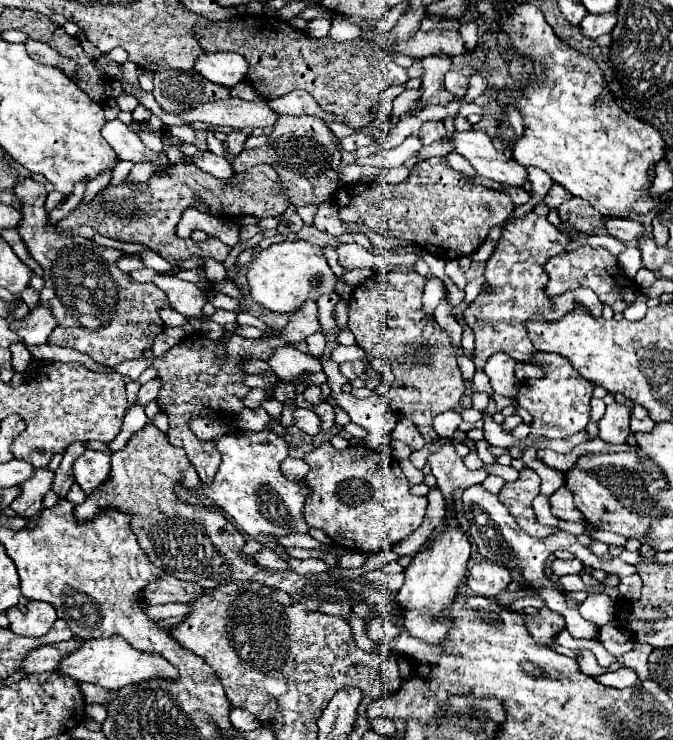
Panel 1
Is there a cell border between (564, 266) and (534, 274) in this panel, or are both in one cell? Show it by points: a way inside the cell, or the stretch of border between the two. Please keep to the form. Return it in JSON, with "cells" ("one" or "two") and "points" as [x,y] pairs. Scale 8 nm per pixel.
{"cells":"two","points":[[566,252],[555,258],[550,258],[545,263],[545,273],[549,274],[549,282],[545,287],[546,292]]}

